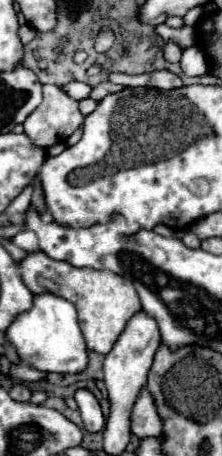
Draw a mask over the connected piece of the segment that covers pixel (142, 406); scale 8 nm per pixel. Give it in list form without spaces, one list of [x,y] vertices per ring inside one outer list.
[[[147,385],[141,389],[141,395],[133,403],[133,409],[131,409],[131,431],[135,433],[135,437],[159,435],[163,431],[161,417],[157,415],[157,407],[153,403],[153,395],[149,395]]]

